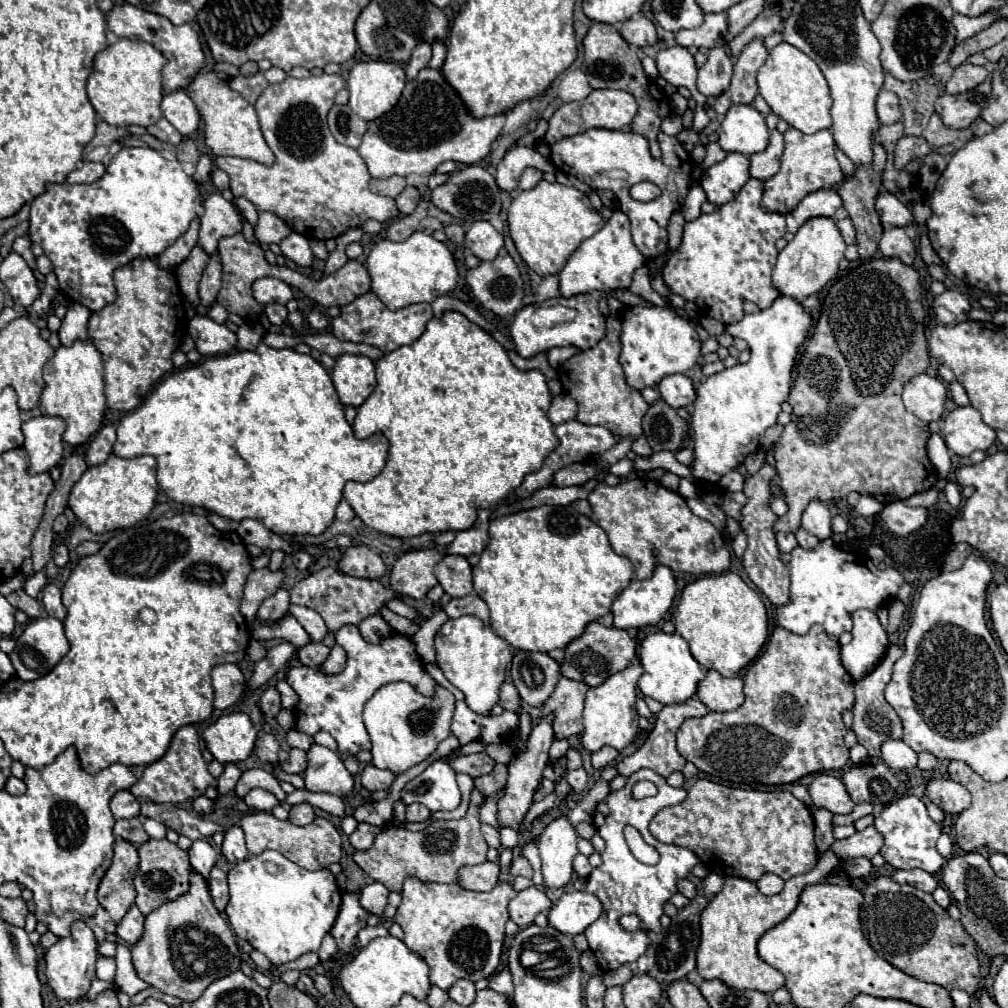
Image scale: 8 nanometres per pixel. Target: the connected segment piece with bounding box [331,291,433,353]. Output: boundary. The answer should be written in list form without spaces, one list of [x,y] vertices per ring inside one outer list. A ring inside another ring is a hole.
[[[369,291],[367,295],[357,297],[353,303],[341,307],[341,315],[335,317],[331,325],[333,325],[333,335],[341,341],[367,343],[381,349],[383,353],[391,353],[401,345],[411,345],[413,341],[417,341],[431,317],[433,317],[433,311],[429,303],[415,303],[405,309],[391,311],[377,299],[375,293]]]

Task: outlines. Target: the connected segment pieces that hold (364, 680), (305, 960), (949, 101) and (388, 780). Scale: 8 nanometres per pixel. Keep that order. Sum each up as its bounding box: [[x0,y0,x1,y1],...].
[[287,625,437,755],[275,951,319,975],[935,79,991,129],[361,765,395,793]]

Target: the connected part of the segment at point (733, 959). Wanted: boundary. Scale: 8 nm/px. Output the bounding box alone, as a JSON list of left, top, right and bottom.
[697,849,841,993]

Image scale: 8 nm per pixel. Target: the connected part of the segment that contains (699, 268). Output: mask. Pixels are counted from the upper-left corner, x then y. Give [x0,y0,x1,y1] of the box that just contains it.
[663,179,787,325]

